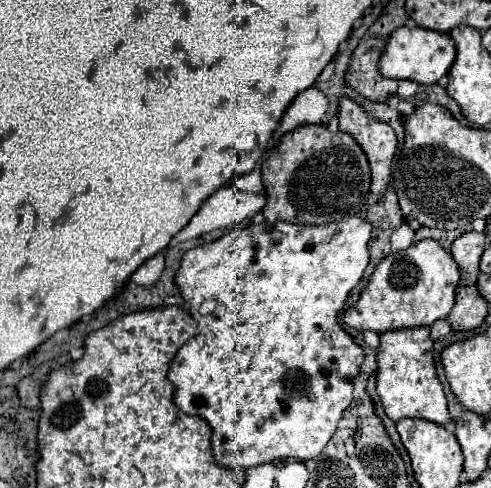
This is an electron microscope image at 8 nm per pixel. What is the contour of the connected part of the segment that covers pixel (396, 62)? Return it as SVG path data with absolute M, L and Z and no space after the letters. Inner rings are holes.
M400 27L388 39L388 45L382 53L378 67L388 79L398 79L398 81L410 79L422 85L432 85L438 83L440 77L444 77L450 71L454 59L456 59L456 43L448 33L430 31L424 27L414 27L414 29Z

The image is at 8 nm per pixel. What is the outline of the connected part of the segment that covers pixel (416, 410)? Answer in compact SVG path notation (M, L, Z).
M410 327L400 331L396 329L396 331L386 331L380 335L376 389L382 401L384 413L392 421L400 421L404 417L420 417L420 419L438 423L442 427L452 421L442 383L438 381L438 375L436 375L434 341L430 339L430 327Z

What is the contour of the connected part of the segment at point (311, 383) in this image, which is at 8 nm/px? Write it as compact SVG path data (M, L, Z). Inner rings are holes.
M360 215L344 217L342 221L336 223L324 223L324 225L294 225L286 221L278 221L274 225L260 223L260 225L250 225L244 229L232 229L224 234L224 237L194 247L184 253L182 267L176 273L176 283L182 291L184 301L190 305L192 317L198 321L198 335L192 337L182 345L178 355L174 357L168 379L174 381L176 393L174 401L176 405L188 413L188 415L198 415L204 417L210 427L212 427L212 453L214 459L224 465L224 467L236 467L236 469L248 469L252 465L268 463L268 461L284 461L284 459L296 459L296 461L306 461L316 457L324 445L330 441L330 437L336 431L336 423L342 419L344 409L352 403L352 389L354 389L354 379L360 373L360 365L364 361L364 349L352 339L352 337L340 327L336 321L338 311L346 303L350 291L360 283L364 269L370 261L370 251L368 251L368 241L372 237L372 223ZM200 305L210 305L210 310L216 310L212 315L198 315Z

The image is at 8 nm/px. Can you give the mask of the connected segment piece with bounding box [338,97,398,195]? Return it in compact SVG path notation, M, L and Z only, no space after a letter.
M350 97L340 99L338 117L340 117L340 131L348 131L352 137L356 137L356 141L360 141L364 153L368 153L370 171L372 171L372 191L376 195L382 195L386 191L386 185L390 183L390 165L392 165L394 153L398 149L398 137L396 137L394 129L388 123L378 121L376 117L368 115L364 111L364 107L358 105L356 101L352 101Z

